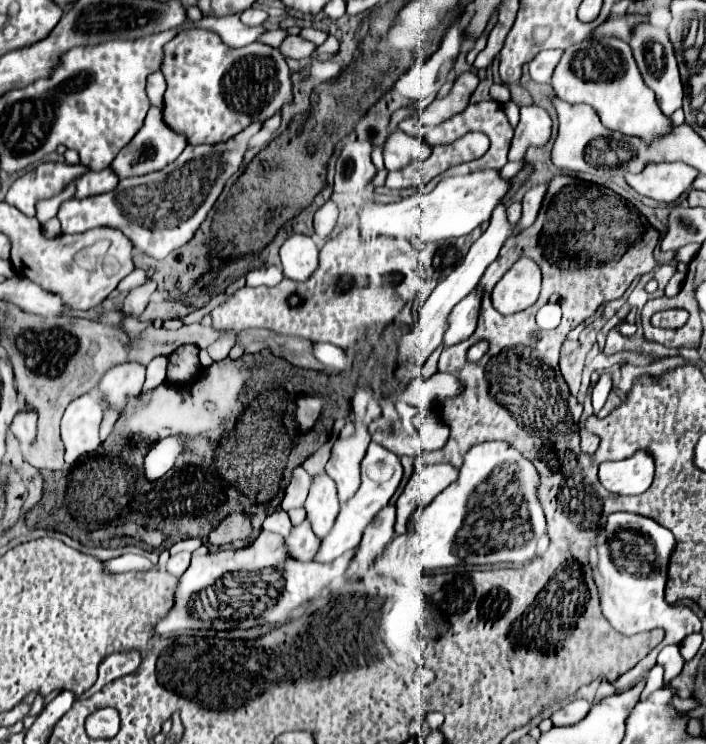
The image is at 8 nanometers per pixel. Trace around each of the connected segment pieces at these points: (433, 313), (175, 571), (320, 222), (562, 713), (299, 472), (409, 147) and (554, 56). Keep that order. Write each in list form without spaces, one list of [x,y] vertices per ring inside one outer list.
[[[500,203],[500,205],[494,209],[494,213],[492,213],[492,217],[490,217],[490,221],[488,221],[488,229],[486,229],[486,231],[482,233],[482,237],[470,247],[464,263],[458,265],[458,267],[432,291],[432,295],[428,297],[428,301],[422,305],[422,309],[420,309],[420,313],[418,313],[418,323],[416,323],[416,327],[414,327],[408,335],[404,335],[402,341],[398,343],[396,365],[398,365],[402,359],[408,359],[408,357],[414,357],[416,363],[420,363],[420,365],[426,363],[428,355],[442,343],[442,337],[444,337],[444,333],[446,333],[446,329],[448,329],[448,317],[450,317],[454,305],[456,305],[458,301],[462,301],[462,299],[478,285],[478,281],[482,279],[484,271],[486,271],[488,265],[498,257],[500,247],[504,245],[506,237],[510,237],[510,235],[512,235],[512,225],[510,225],[508,219],[506,219],[506,207],[504,207],[504,203]]]
[[[178,553],[174,557],[170,557],[166,569],[172,573],[172,575],[182,575],[186,571],[186,567],[190,565],[190,553]]]
[[[334,201],[324,203],[314,217],[314,229],[316,229],[316,241],[322,241],[326,235],[330,235],[338,221],[338,205]]]
[[[572,701],[572,703],[564,705],[560,711],[556,711],[550,719],[554,725],[574,725],[588,715],[590,707],[592,705],[588,701]]]
[[[296,467],[292,473],[292,479],[286,487],[286,495],[282,499],[282,509],[290,511],[294,507],[304,507],[310,487],[312,487],[312,475],[308,475],[308,471],[304,467]]]
[[[394,131],[386,139],[382,149],[384,149],[384,163],[388,171],[402,169],[412,161],[418,161],[418,159],[422,161],[430,155],[430,147],[420,137],[412,137],[404,131]]]
[[[550,49],[550,51],[538,53],[538,57],[530,61],[530,77],[536,83],[550,83],[554,75],[554,67],[560,63],[562,55],[564,55],[562,49]]]

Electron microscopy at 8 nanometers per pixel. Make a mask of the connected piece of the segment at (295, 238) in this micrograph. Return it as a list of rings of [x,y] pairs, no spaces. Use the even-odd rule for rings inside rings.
[[[290,235],[280,249],[284,277],[292,281],[308,281],[318,269],[318,243],[308,235]]]

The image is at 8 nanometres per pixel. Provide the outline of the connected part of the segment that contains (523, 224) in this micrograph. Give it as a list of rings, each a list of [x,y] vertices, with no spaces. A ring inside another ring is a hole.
[[[538,185],[538,187],[532,187],[530,191],[526,191],[526,195],[522,199],[522,217],[514,227],[514,235],[520,235],[534,223],[544,193],[546,193],[546,185]]]

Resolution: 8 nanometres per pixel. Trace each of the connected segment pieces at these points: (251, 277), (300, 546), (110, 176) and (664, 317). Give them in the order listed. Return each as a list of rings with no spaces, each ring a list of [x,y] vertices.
[[[262,267],[262,269],[250,271],[246,275],[246,285],[250,285],[250,287],[260,287],[260,285],[276,287],[280,281],[282,281],[282,269],[280,267]]]
[[[308,521],[294,527],[292,533],[284,539],[286,555],[292,557],[294,561],[306,561],[306,559],[312,561],[314,553],[318,551],[318,545],[320,545],[320,539],[314,535]]]
[[[106,167],[102,171],[88,169],[74,183],[78,185],[78,197],[90,197],[90,195],[106,193],[110,189],[114,191],[114,187],[118,185],[118,175],[114,173],[112,167]]]
[[[668,309],[668,311],[660,311],[654,313],[650,323],[654,327],[678,328],[682,327],[688,319],[688,311],[686,309]]]

